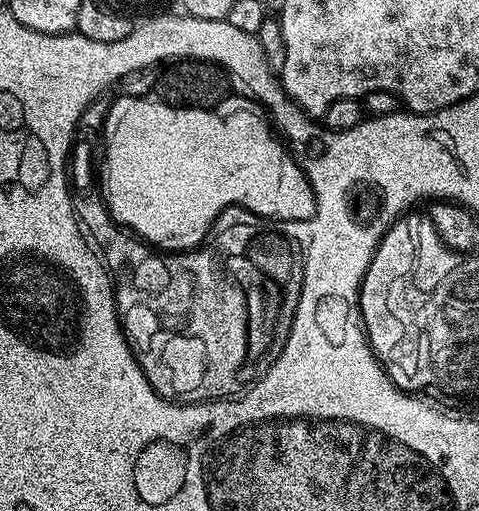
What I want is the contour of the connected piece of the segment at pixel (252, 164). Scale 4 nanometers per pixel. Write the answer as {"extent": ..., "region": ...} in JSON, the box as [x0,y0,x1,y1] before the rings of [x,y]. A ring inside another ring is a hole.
{"extent":[100,93,317,253],"region":[[[131,93],[122,99],[114,98],[104,119],[103,136],[105,135],[105,164],[100,164],[101,188],[100,194],[106,209],[112,219],[122,228],[136,233],[150,248],[161,253],[192,252],[200,248],[205,238],[209,239],[213,223],[221,211],[231,206],[243,207],[251,214],[260,215],[264,219],[279,222],[307,221],[317,214],[315,193],[311,189],[309,179],[301,169],[300,163],[291,154],[290,148],[275,134],[267,115],[257,115],[249,103],[241,103],[241,99],[233,99],[233,103],[225,103],[225,107],[217,107],[217,111],[169,111],[169,107],[157,107],[157,103],[141,103],[141,93]]]}

